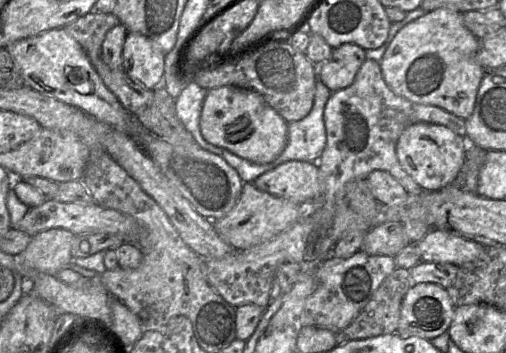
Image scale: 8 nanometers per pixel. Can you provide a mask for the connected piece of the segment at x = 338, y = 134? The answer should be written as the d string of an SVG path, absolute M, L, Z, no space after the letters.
M365 59L353 83L333 92L324 108L326 145L317 165L321 181L321 198L301 204L301 217L314 213L319 205L347 205L345 185L353 179L365 179L374 170L388 172L408 192L421 193L422 188L401 167L396 143L402 131L415 123L431 123L446 126L461 137L466 137L466 120L444 109L412 102L395 94L385 83L380 62Z

